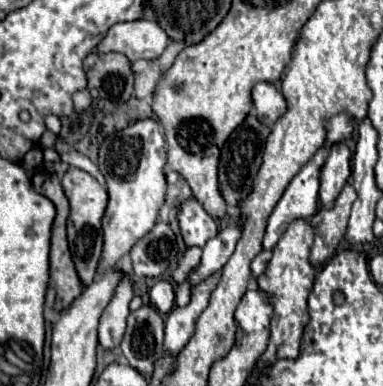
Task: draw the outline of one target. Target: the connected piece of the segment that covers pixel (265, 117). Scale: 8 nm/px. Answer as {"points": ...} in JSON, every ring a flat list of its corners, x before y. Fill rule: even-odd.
{"points":[[260,82,254,86,252,102,256,118,260,118,260,122,268,122,268,126,272,126,286,112,286,100,282,92,268,82]]}

